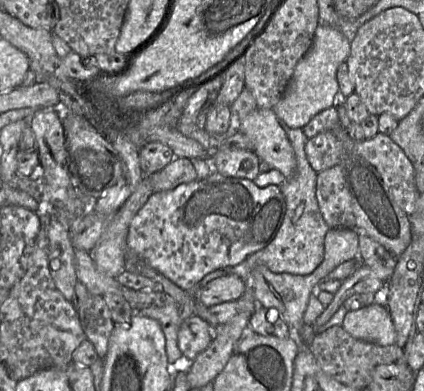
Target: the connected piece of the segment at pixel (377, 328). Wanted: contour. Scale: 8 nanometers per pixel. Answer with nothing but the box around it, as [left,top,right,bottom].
[342,290,397,346]

